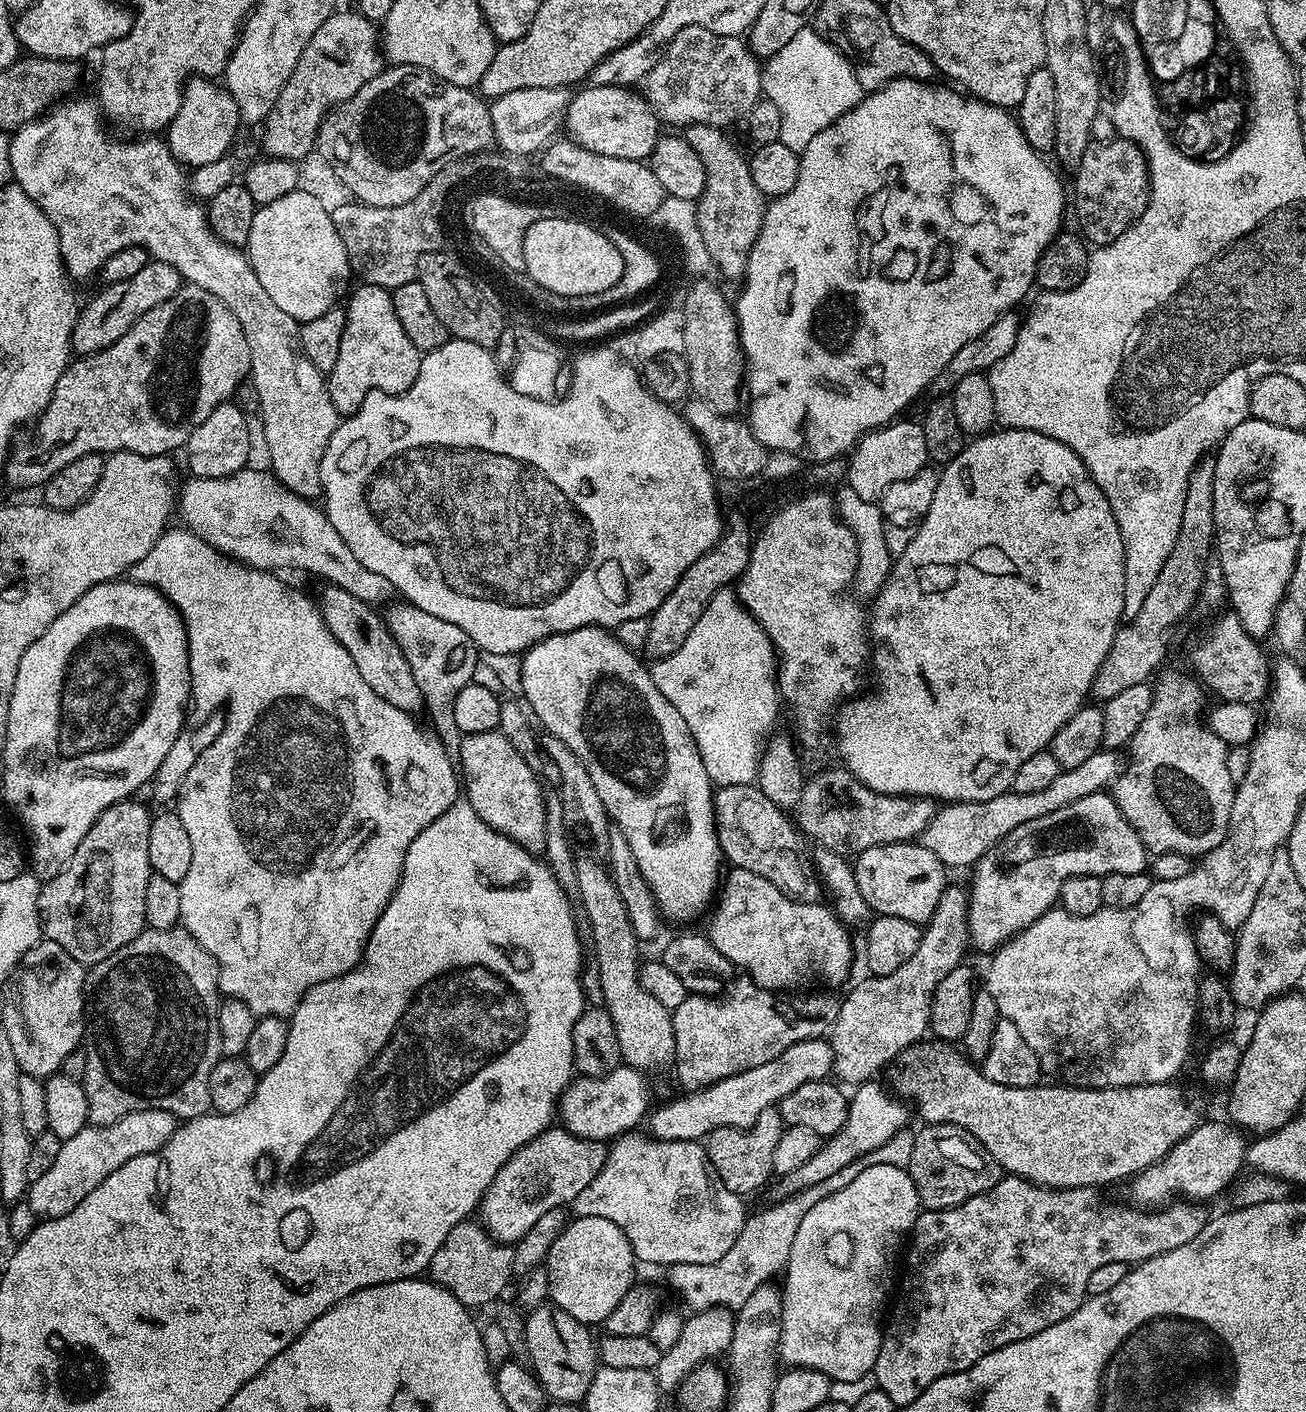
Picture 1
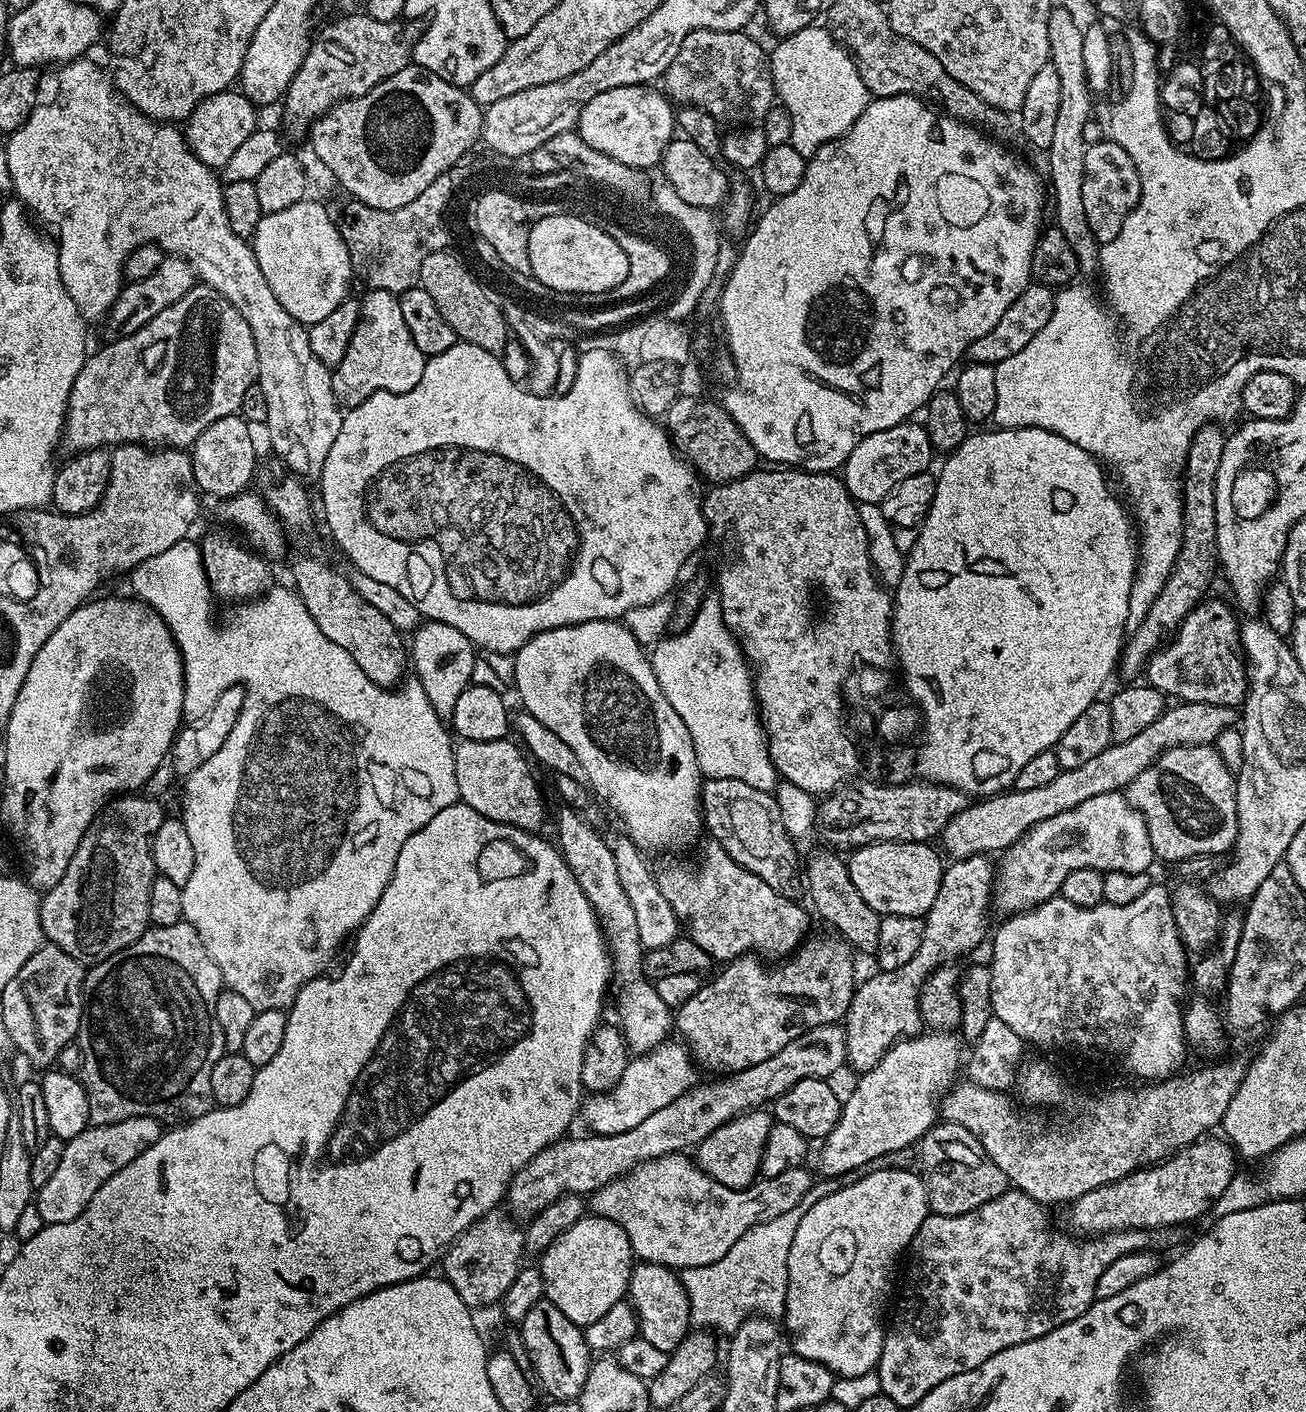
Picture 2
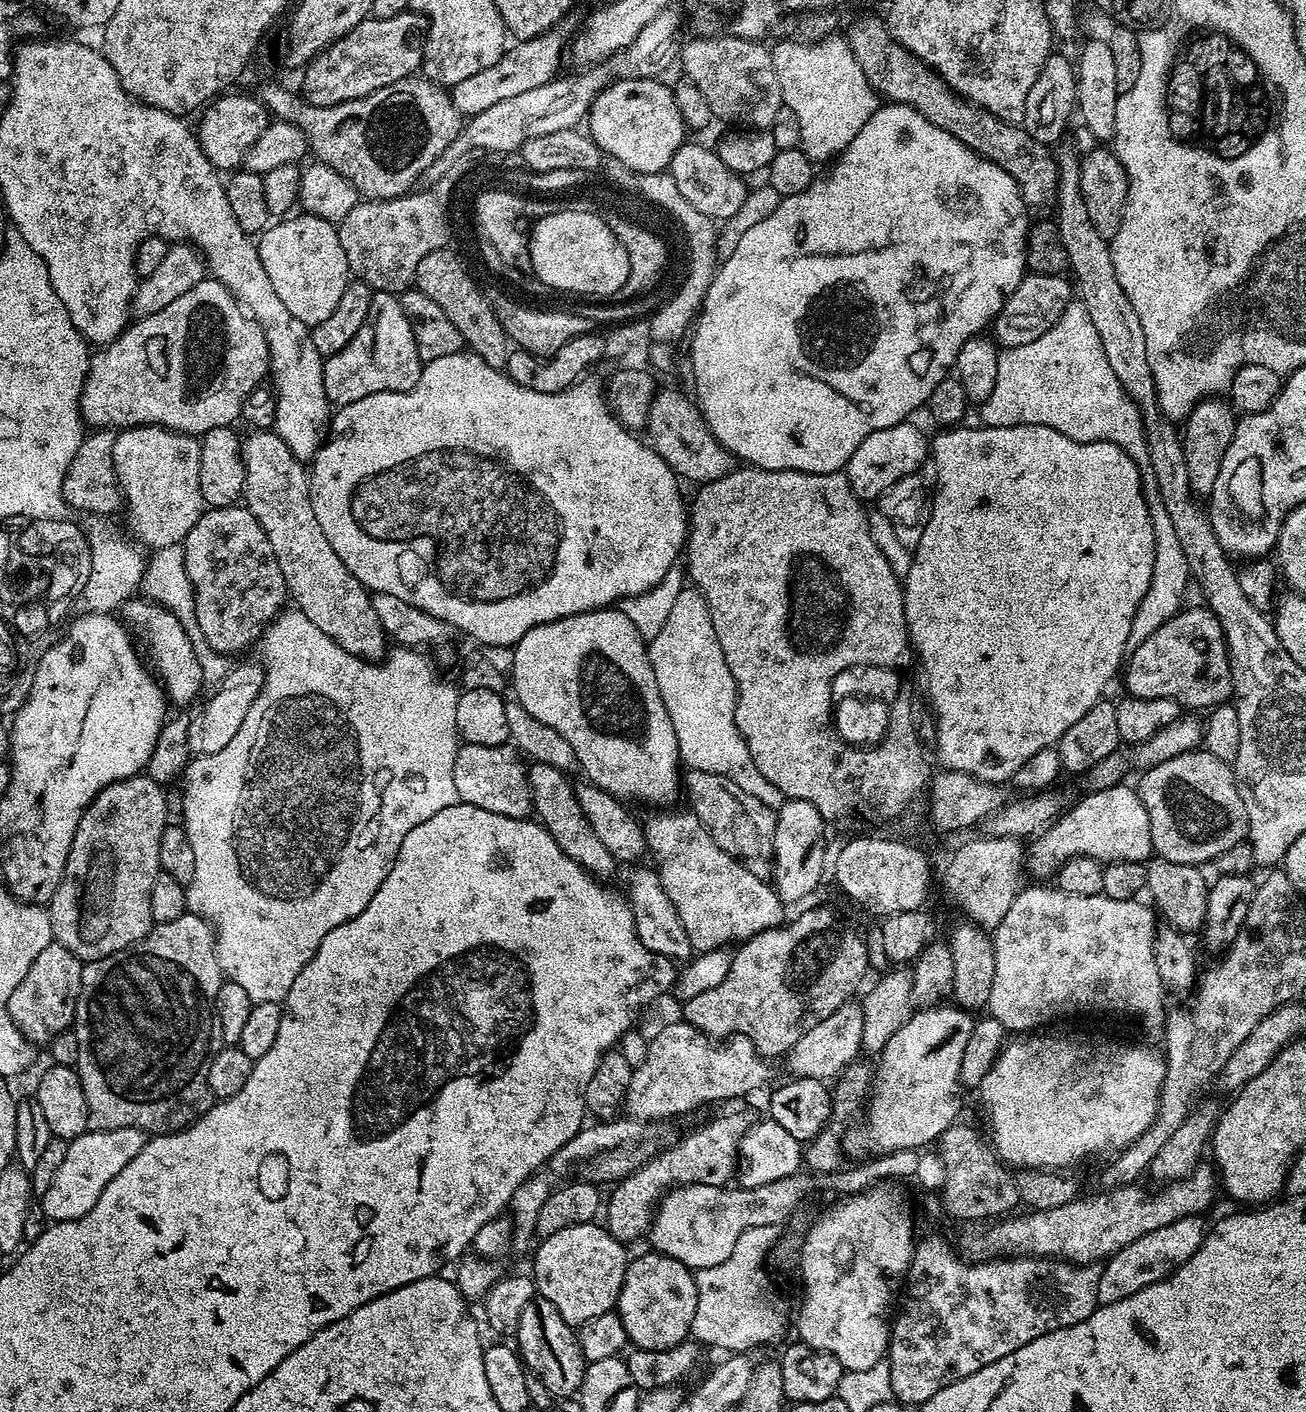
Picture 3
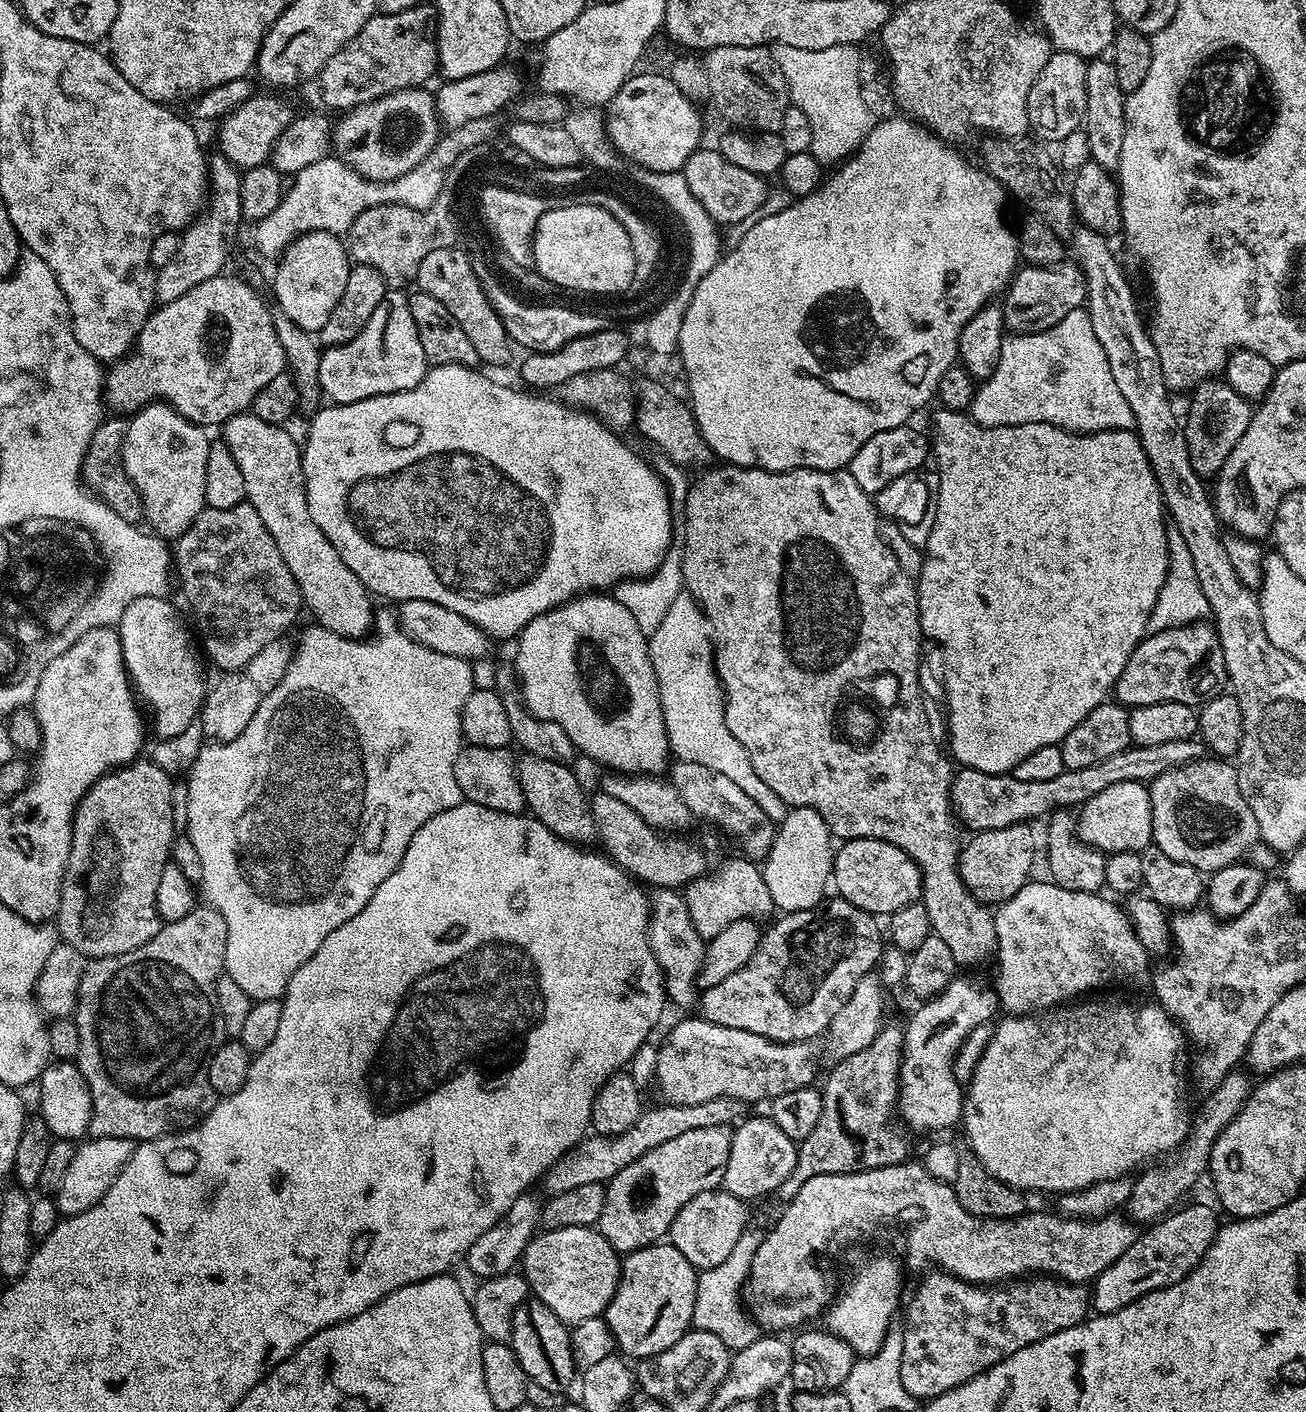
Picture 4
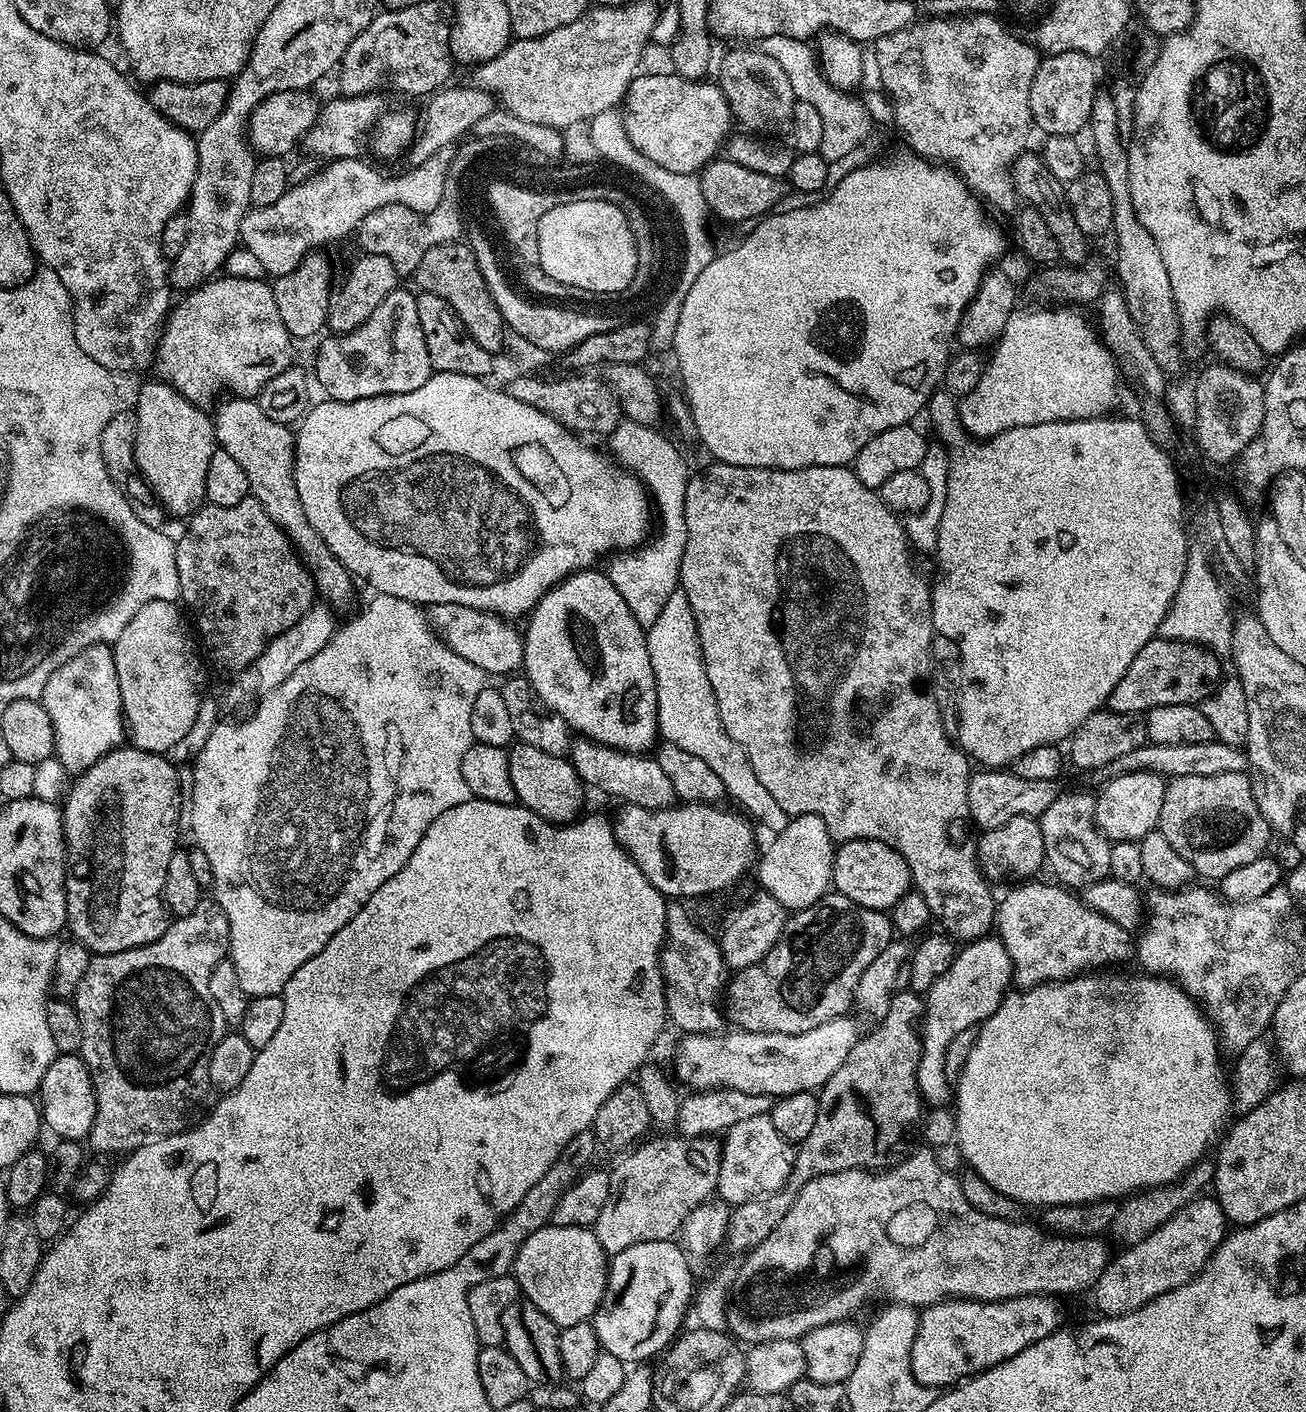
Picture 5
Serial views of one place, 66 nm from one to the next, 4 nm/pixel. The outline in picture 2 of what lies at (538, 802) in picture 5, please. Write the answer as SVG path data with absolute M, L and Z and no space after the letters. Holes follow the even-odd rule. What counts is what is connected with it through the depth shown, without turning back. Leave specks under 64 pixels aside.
M564 806L556 816L556 836L554 843L559 848L574 882L582 886L582 894L590 902L594 914L600 919L600 929L604 931L604 941L608 943L608 954L612 957L612 979L614 996L616 992L616 1012L620 1015L618 1027L624 1034L624 1040L633 1053L652 1052L659 1044L669 1039L674 1032L673 1009L658 998L655 983L644 971L646 949L638 938L637 919L633 907L622 890L618 878L617 863L612 853L613 845L604 841L586 821L579 811Z

